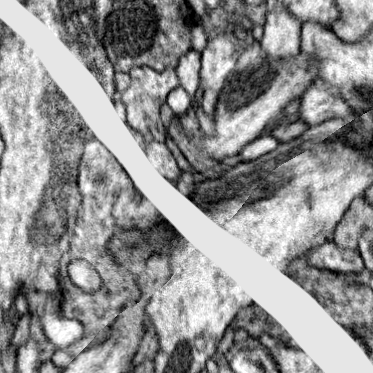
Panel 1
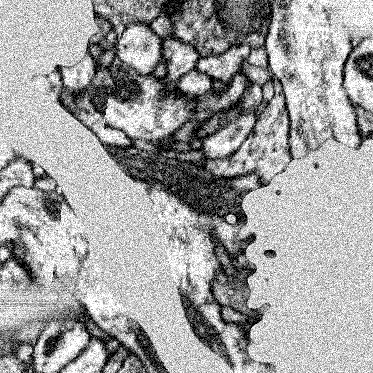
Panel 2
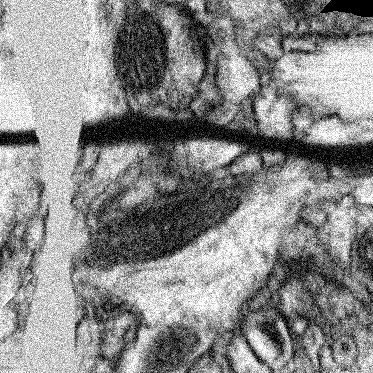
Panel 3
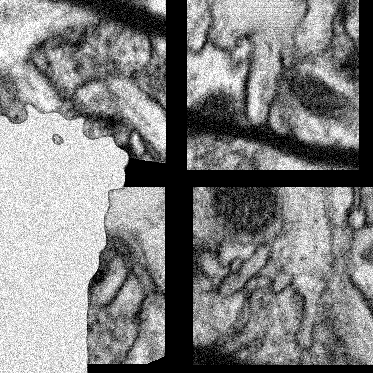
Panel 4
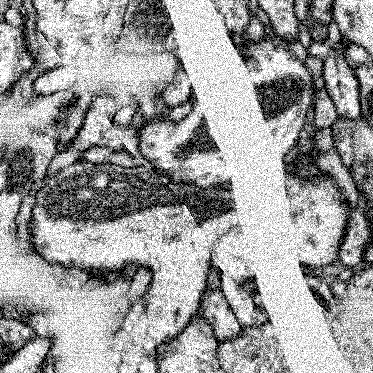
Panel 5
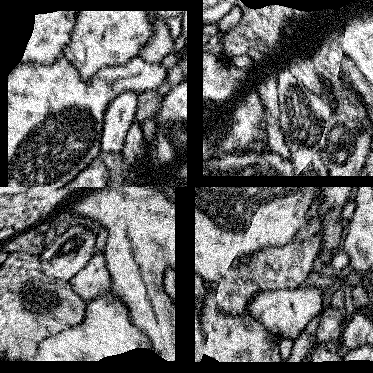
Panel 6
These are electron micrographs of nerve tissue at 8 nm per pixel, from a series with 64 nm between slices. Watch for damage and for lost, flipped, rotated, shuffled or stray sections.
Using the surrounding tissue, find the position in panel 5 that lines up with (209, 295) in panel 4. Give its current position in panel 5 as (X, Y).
(184, 127)

